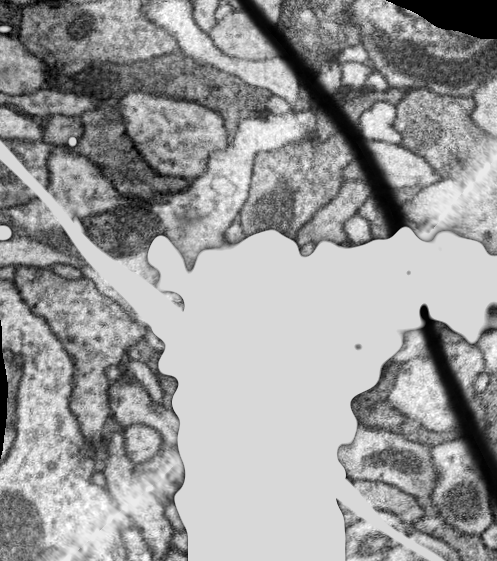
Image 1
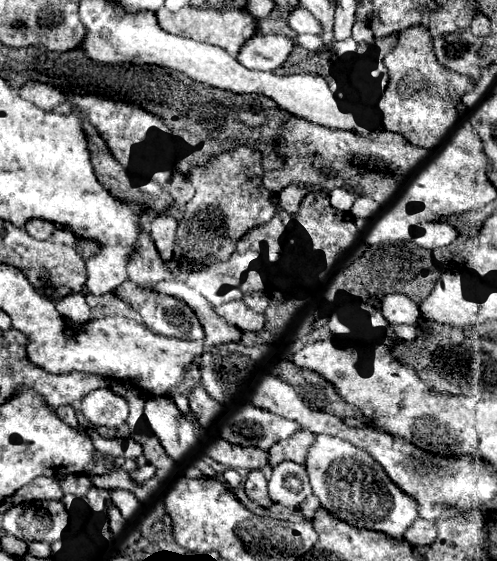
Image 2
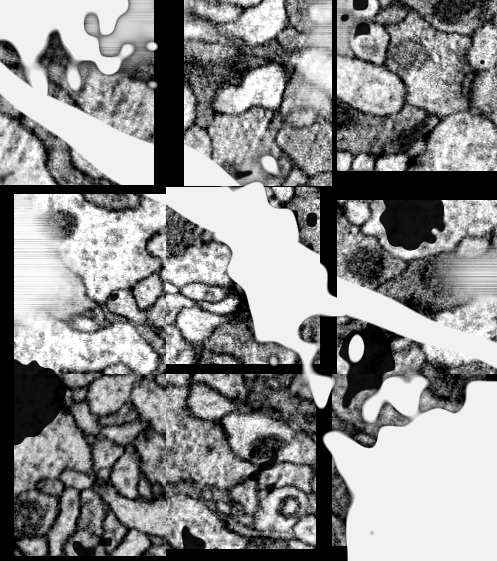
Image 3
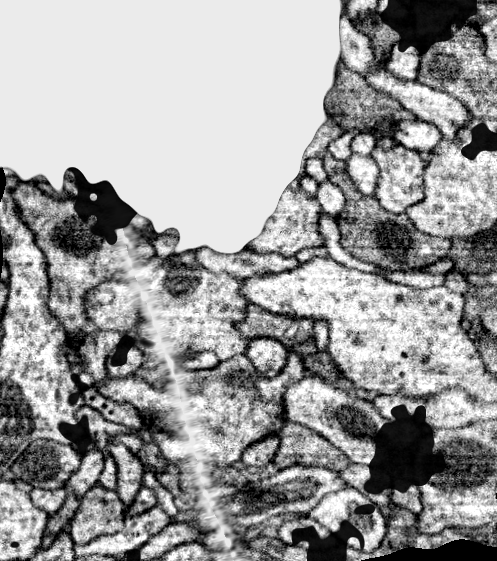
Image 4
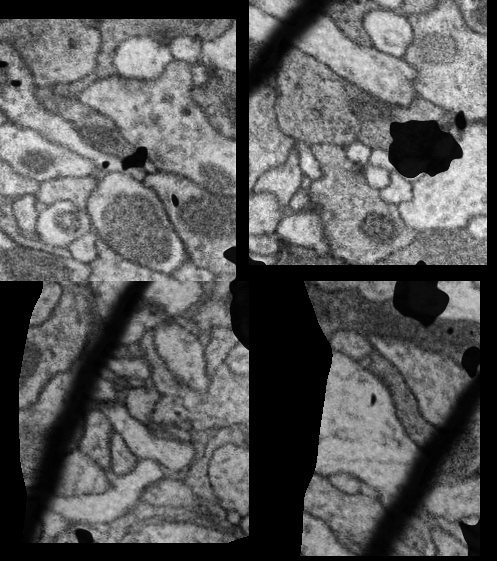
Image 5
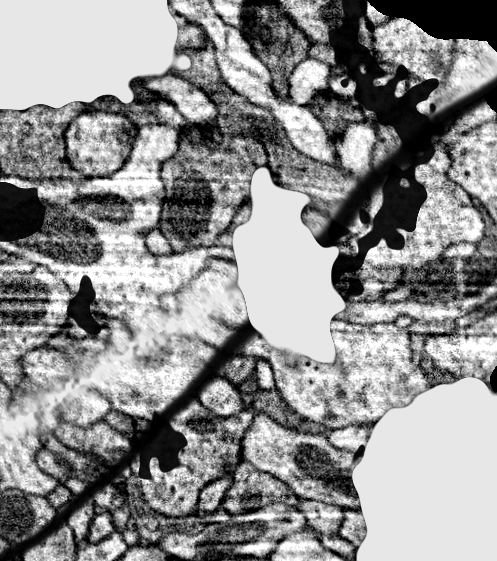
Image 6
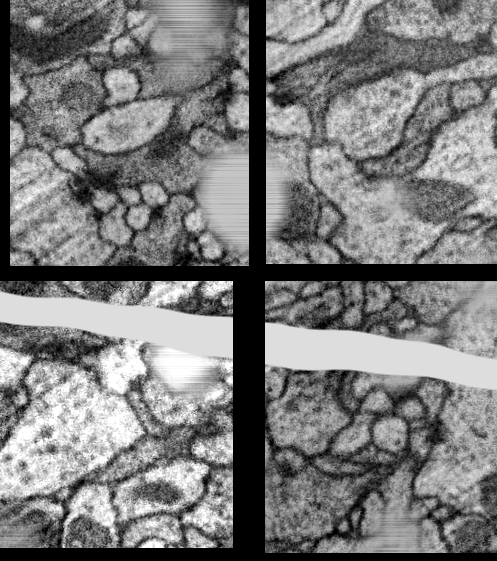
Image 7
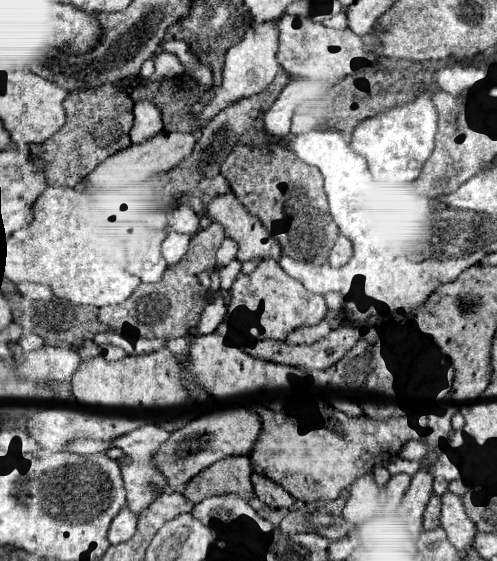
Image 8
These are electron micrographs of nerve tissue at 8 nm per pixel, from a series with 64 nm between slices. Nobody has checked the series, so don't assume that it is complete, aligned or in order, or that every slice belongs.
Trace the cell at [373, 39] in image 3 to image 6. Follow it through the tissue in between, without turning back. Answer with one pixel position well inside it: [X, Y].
[353, 153]

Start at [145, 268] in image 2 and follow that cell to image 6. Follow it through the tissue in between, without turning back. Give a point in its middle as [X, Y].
[153, 375]

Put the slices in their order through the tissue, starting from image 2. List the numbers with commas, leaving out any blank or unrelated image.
2, 5, 3, 7, 1, 8, 4, 6

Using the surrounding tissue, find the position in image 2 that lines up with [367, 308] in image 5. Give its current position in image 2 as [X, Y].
[52, 59]

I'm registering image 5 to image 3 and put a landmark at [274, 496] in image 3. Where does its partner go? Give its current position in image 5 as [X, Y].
[49, 213]

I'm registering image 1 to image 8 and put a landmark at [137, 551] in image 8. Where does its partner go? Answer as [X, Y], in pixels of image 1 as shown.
[476, 560]

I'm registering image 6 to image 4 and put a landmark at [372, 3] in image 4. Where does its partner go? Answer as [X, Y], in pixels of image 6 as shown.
[316, 79]

